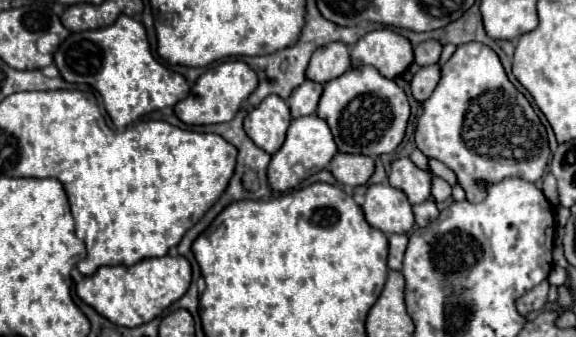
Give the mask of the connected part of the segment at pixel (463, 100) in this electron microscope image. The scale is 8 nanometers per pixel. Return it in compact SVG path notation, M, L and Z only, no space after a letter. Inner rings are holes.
M475 41L459 45L443 65L437 89L423 101L415 143L427 157L439 159L457 175L469 203L485 199L485 191L475 187L477 179L489 183L505 177L537 181L543 177L549 159L547 131L531 103L507 79L497 53Z

